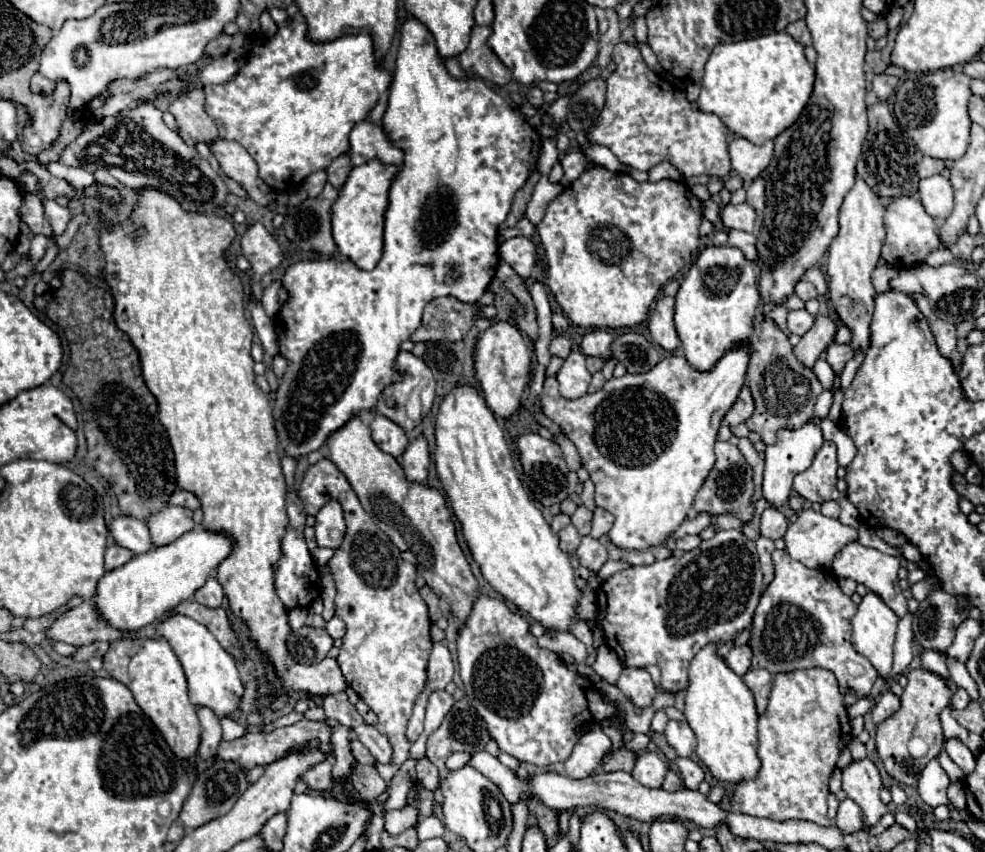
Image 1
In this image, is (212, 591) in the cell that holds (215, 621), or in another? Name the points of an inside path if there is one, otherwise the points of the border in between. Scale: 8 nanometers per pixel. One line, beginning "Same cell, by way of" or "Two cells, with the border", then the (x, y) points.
Two cells, with the border (193, 600), (200, 603), (200, 605), (204, 605), (204, 607), (209, 607), (210, 609), (217, 609), (218, 607), (221, 607)

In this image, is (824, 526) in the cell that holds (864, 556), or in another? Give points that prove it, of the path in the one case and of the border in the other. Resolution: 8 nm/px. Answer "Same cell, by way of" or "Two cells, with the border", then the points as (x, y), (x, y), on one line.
Two cells, with the border (830, 571), (831, 564), (833, 563), (835, 556), (846, 545), (848, 545), (848, 543), (857, 542)

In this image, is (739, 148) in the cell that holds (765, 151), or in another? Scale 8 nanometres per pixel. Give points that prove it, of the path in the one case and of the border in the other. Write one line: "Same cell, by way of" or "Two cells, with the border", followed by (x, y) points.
Same cell, by way of (752, 151)

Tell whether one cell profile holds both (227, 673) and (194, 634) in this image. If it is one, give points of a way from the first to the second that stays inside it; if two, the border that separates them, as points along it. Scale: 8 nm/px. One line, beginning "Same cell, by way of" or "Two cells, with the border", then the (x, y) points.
Same cell, by way of (217, 675)

